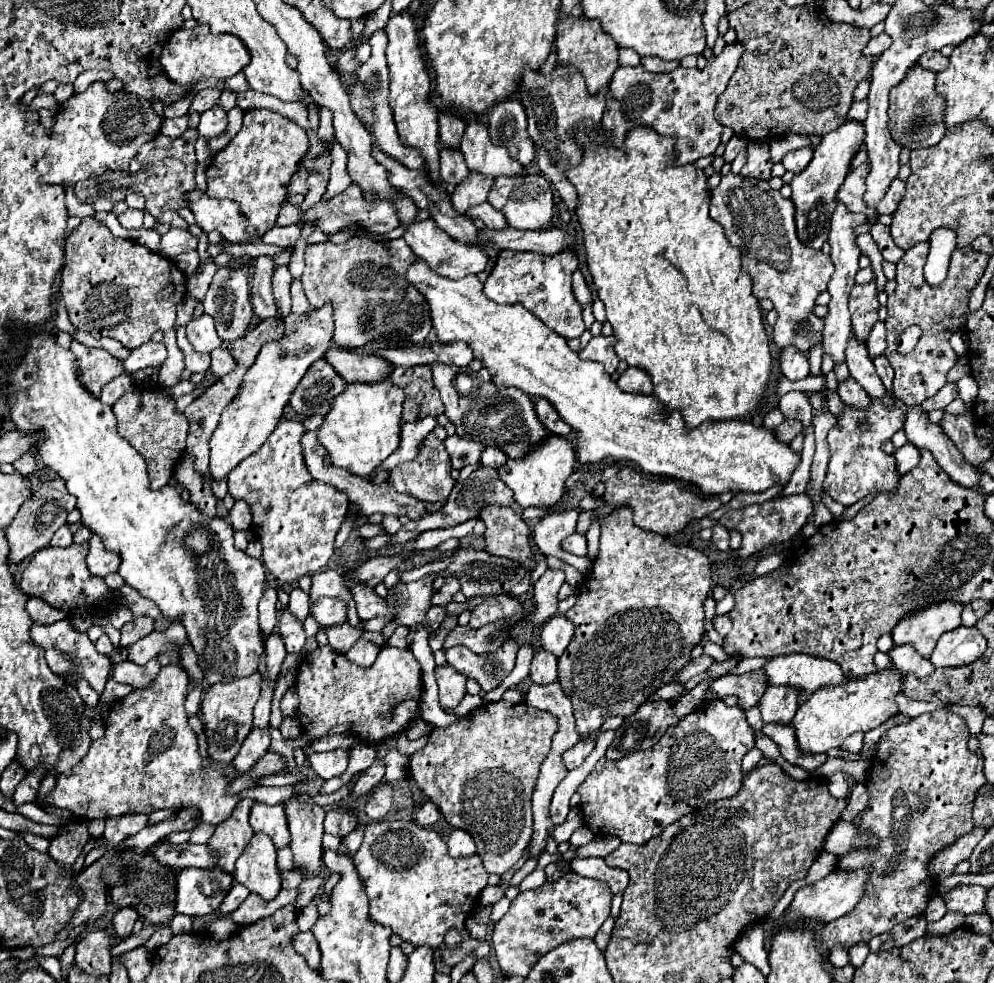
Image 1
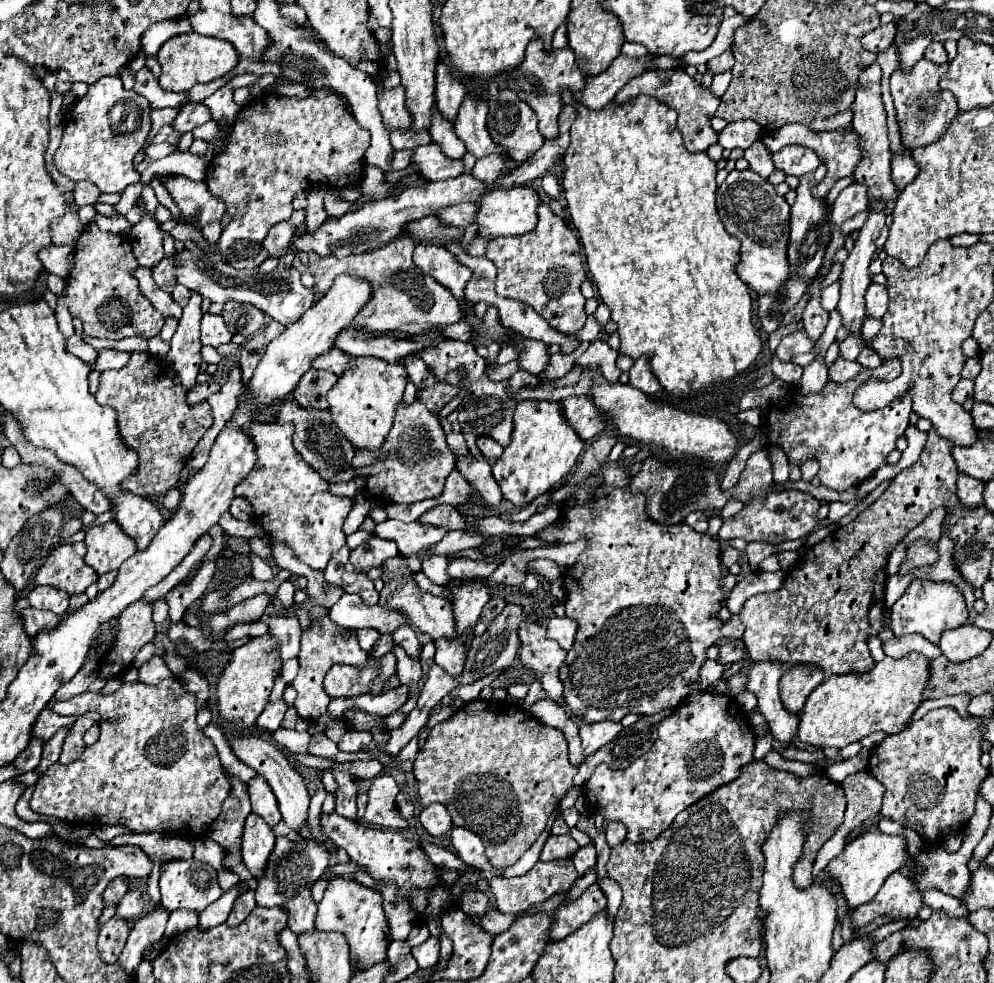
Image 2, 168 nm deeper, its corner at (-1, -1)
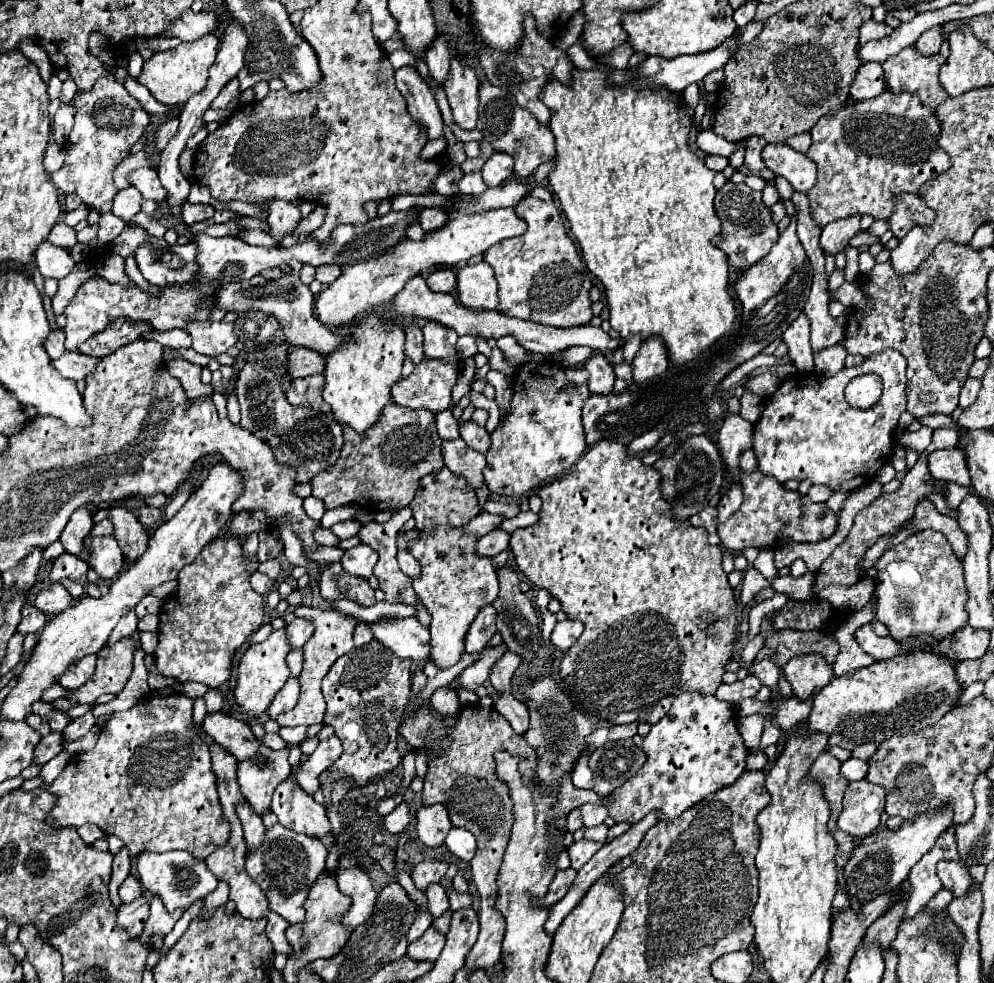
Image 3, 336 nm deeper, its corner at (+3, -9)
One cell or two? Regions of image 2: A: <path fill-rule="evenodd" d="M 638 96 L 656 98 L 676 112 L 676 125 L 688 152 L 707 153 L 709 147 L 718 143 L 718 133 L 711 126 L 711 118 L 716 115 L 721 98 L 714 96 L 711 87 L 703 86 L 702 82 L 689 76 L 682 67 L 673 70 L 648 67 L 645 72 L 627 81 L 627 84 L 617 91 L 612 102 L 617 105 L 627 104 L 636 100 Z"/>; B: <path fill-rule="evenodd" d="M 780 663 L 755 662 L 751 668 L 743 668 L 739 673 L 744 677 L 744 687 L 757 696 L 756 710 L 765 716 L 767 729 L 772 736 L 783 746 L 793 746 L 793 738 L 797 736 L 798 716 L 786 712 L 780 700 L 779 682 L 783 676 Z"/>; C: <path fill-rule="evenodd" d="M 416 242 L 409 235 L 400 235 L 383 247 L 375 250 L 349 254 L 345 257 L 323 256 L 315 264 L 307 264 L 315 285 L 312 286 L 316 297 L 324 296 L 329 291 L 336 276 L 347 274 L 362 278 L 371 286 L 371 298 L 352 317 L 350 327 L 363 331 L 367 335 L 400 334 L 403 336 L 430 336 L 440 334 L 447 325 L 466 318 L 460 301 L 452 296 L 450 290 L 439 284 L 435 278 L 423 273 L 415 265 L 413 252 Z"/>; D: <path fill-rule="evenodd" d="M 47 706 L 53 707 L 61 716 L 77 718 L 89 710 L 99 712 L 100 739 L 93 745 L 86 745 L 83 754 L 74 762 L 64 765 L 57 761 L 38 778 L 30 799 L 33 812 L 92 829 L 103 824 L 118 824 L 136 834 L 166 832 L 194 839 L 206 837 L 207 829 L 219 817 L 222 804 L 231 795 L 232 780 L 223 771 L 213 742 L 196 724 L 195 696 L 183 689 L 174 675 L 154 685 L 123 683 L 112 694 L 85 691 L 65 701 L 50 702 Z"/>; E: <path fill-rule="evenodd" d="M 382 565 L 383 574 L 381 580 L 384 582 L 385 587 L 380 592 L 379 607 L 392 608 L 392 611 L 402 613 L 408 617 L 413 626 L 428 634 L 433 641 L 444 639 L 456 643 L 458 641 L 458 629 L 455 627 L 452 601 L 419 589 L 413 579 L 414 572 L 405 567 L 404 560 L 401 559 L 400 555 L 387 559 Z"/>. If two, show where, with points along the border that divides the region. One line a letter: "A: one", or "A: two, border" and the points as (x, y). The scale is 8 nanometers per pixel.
A: one
B: one
C: one
D: one
E: one

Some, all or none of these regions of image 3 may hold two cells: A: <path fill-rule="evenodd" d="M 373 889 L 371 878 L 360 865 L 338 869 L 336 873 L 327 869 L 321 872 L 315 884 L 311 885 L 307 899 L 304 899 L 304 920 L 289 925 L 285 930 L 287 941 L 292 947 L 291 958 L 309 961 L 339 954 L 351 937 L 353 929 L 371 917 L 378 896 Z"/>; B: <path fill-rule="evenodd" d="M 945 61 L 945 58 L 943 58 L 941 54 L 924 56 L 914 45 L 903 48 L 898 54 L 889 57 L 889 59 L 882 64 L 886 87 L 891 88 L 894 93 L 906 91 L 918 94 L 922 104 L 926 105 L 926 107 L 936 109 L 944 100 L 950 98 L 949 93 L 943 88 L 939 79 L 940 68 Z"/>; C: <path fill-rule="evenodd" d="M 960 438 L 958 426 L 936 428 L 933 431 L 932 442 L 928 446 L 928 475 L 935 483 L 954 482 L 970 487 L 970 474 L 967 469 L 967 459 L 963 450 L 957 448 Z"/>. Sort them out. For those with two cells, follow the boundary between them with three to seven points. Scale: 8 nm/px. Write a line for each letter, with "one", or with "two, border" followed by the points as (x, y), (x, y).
A: two, border (337, 872), (338, 887), (351, 900), (350, 907), (342, 916), (342, 922), (353, 928)
B: one
C: two, border (956, 447), (942, 448), (929, 451)

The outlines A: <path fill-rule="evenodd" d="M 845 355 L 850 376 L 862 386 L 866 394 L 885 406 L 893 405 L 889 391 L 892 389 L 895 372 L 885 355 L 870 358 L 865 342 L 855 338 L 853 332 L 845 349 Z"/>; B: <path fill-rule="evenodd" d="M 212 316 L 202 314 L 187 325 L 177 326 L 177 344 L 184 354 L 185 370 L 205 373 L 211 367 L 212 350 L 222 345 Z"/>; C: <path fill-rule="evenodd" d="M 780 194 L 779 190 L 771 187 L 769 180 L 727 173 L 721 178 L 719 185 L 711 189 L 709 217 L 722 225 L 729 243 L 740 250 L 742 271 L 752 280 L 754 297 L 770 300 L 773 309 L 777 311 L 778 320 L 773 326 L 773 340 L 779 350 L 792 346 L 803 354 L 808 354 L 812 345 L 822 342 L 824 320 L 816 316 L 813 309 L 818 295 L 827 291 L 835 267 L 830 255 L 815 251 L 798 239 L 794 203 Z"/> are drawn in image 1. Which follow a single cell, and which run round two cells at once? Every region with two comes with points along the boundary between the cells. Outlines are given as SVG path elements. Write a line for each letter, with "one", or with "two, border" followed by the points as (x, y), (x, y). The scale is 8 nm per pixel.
A: two, border (873, 358), (874, 370), (888, 391)
B: two, border (186, 325), (187, 340), (199, 352), (207, 352), (209, 354)
C: one

